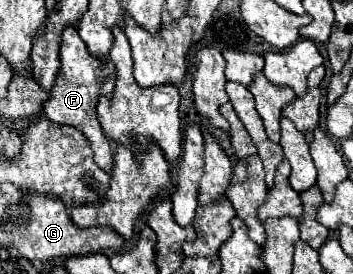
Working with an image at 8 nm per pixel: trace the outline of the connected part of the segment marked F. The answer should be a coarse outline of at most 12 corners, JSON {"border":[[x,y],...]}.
{"border":[[65,25],[59,73],[41,113],[83,129],[95,163],[113,149],[97,119],[113,93],[113,61],[99,61]]}

